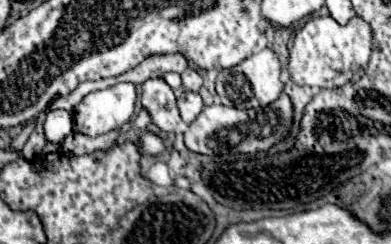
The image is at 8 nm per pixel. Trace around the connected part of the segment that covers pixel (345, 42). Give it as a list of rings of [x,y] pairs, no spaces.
[[[314,16],[312,20],[308,20],[294,36],[292,48],[288,50],[288,72],[290,72],[290,80],[294,80],[296,84],[304,84],[304,86],[318,86],[318,88],[338,88],[344,86],[348,80],[352,79],[354,70],[358,68],[366,68],[368,65],[372,51],[372,28],[366,20],[362,20],[360,16],[354,16],[346,26],[338,24],[336,20],[332,20],[332,16]]]

